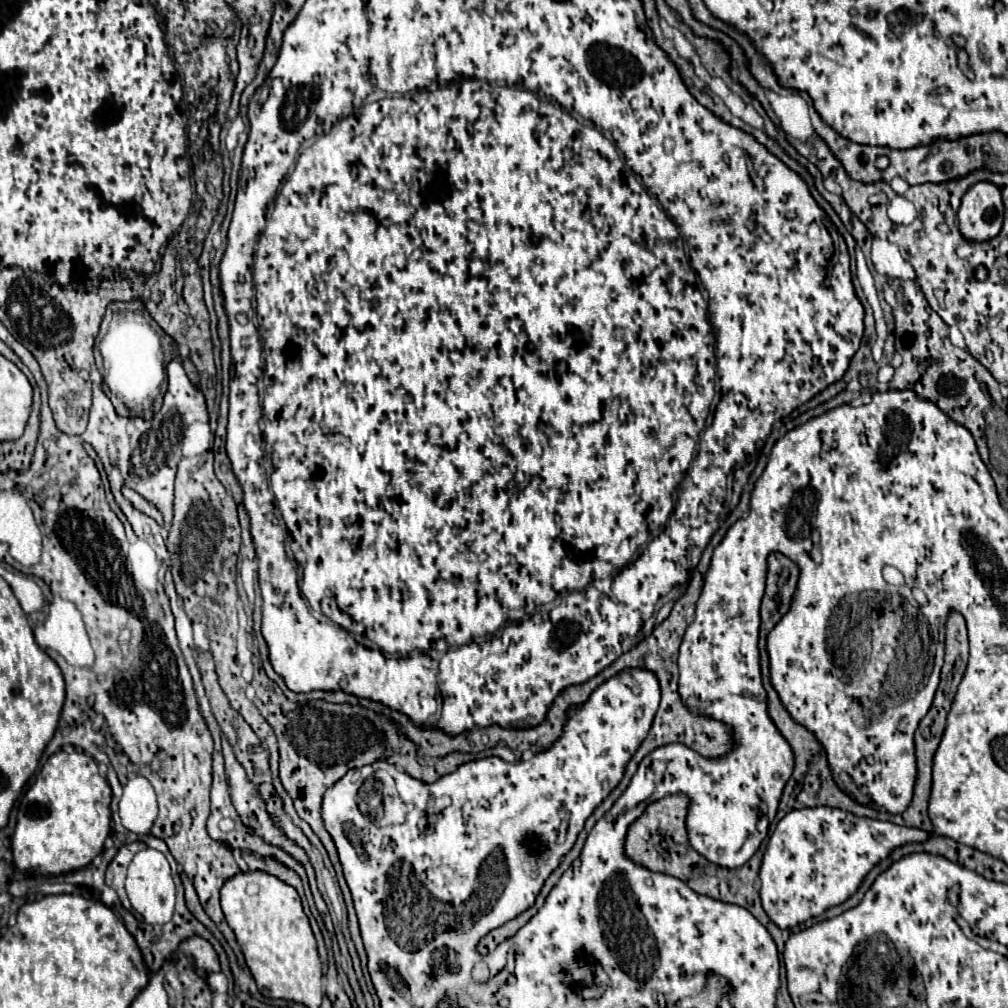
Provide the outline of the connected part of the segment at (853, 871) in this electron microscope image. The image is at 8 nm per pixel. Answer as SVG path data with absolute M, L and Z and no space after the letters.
M806 807L786 813L776 831L770 837L770 849L766 847L762 867L760 867L760 899L766 915L780 929L792 929L806 923L812 917L822 915L826 909L836 907L850 899L862 885L868 871L882 859L886 859L894 849L906 843L924 842L929 834L922 829L894 825L890 821L874 821L868 817L856 817L848 811L834 807Z

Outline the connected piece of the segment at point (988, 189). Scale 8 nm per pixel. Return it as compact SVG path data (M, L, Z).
M978 181L962 197L958 209L960 231L970 241L992 239L1002 227L1002 195L994 183Z

